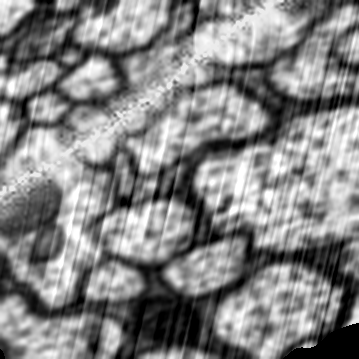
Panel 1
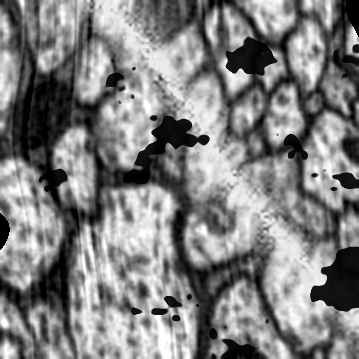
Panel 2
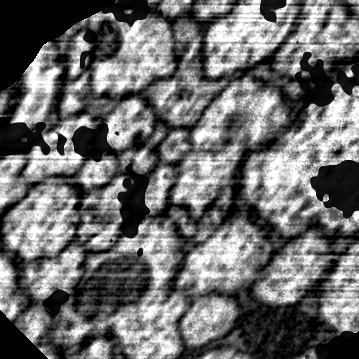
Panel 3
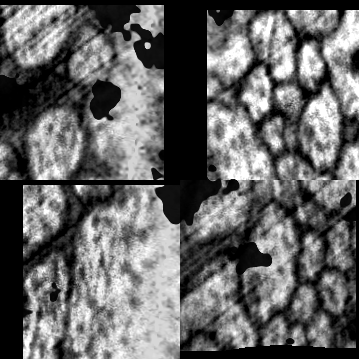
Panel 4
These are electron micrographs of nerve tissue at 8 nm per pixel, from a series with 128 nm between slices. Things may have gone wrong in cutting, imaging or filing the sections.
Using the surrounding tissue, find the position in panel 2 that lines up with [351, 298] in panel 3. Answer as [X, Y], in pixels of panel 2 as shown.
[20, 190]

